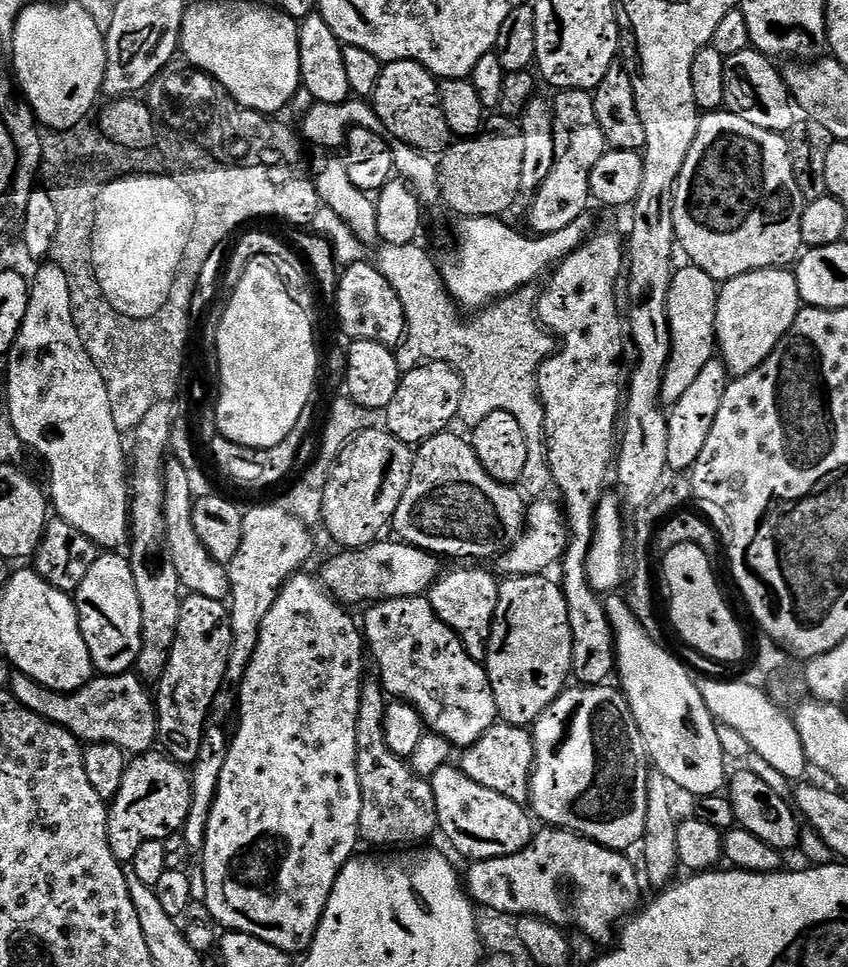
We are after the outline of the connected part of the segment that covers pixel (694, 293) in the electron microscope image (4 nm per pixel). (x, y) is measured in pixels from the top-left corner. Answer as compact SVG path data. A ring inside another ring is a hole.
M685 263L685 268L677 267L672 273L670 294L666 302L672 353L666 362L666 370L660 387L660 399L671 406L686 394L686 390L698 379L698 373L717 355L716 347L716 307L720 297L721 285L706 270L697 264Z

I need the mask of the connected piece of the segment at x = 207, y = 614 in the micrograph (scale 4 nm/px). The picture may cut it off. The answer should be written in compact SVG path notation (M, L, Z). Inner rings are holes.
M185 595L177 638L170 650L165 674L158 683L160 696L158 692L155 697L159 743L167 755L182 765L191 766L200 757L212 703L224 682L231 645L232 617L229 605L223 600Z

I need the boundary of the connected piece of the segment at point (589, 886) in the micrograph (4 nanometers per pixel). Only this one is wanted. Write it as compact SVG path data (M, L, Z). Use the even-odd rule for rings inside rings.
M548 826L537 831L530 844L518 853L475 861L468 872L468 880L466 876L466 891L481 908L493 908L517 918L526 915L543 917L563 930L573 928L588 935L596 945L604 946L608 939L611 941L617 935L618 925L627 921L642 904L641 873L637 865L635 868L624 856L627 855L623 851L603 848L585 836Z

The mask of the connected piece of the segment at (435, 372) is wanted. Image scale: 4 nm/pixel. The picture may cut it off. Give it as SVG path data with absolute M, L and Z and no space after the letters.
M430 362L420 364L414 370L401 375L396 395L384 411L385 429L398 437L400 441L419 446L429 440L430 437L437 436L440 432L445 432L451 427L450 422L452 420L454 422L459 417L463 393L464 383L461 376L448 364Z

